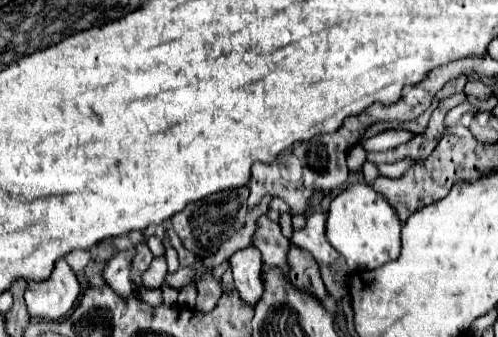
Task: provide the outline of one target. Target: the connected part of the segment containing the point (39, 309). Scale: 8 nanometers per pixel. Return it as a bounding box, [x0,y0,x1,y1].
[25,258,79,320]

